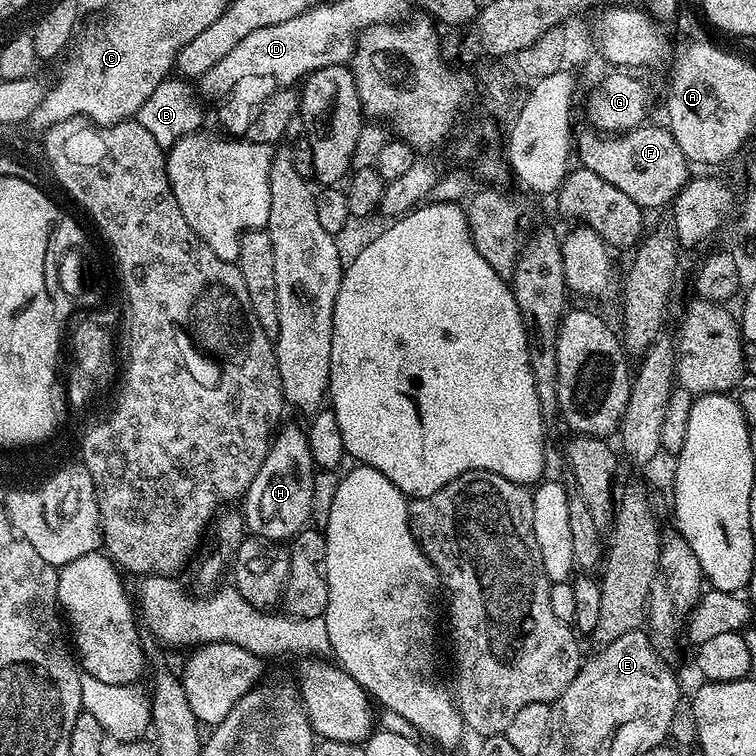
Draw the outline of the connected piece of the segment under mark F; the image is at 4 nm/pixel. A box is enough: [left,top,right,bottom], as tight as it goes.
[574,122,689,210]

